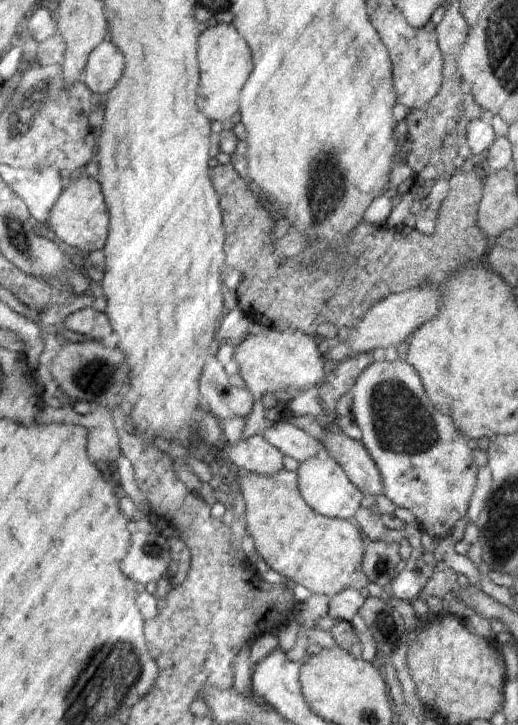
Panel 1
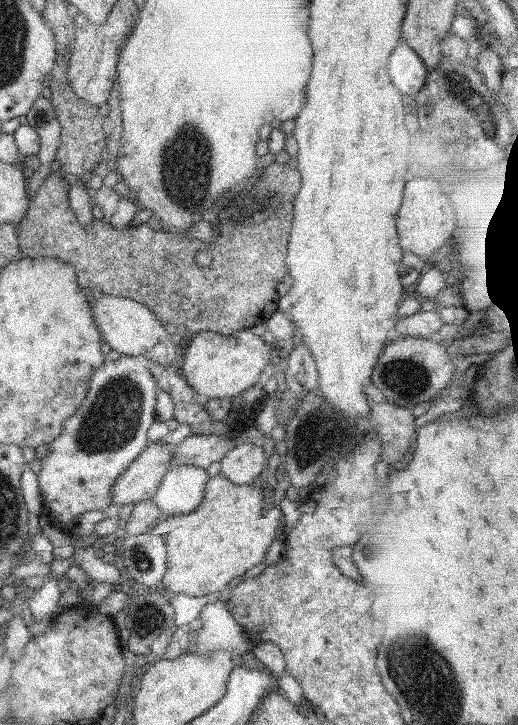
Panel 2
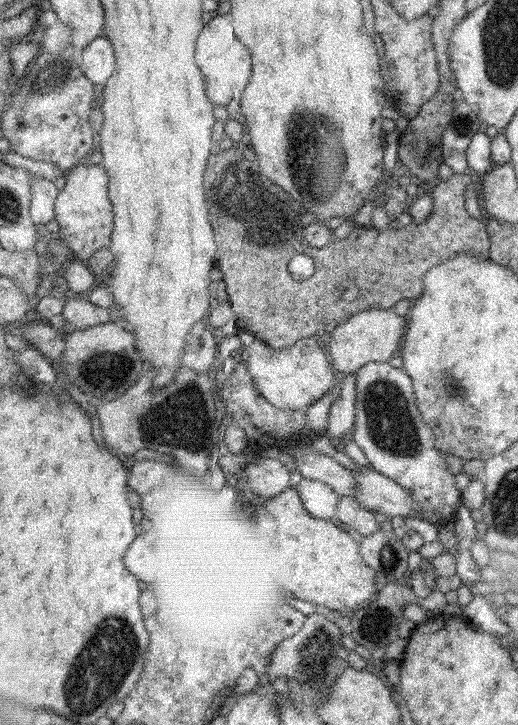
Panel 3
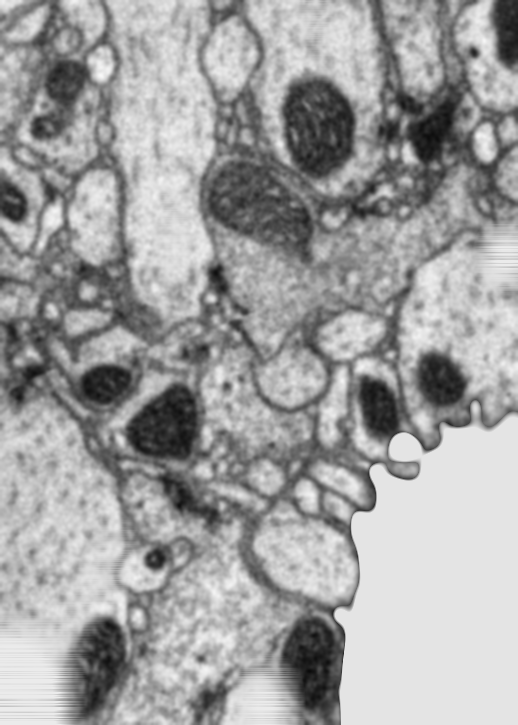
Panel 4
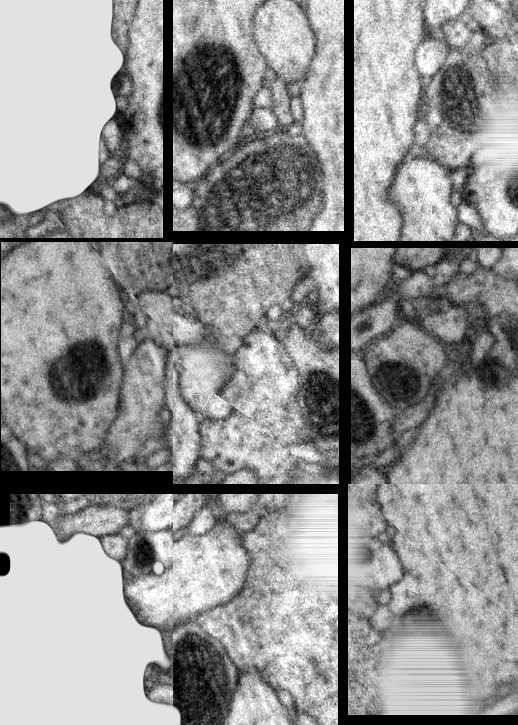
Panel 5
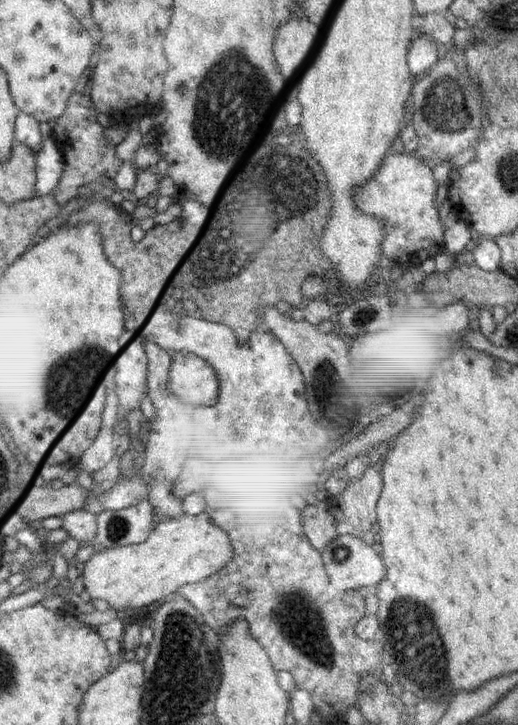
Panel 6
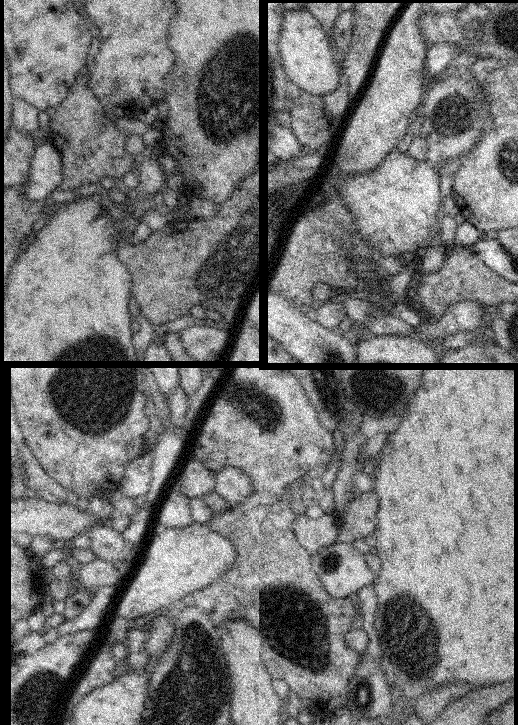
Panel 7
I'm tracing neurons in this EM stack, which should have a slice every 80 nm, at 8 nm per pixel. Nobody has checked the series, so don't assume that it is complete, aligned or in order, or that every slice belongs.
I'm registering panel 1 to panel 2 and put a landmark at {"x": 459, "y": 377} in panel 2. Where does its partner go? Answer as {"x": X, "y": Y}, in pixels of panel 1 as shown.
{"x": 48, "y": 376}

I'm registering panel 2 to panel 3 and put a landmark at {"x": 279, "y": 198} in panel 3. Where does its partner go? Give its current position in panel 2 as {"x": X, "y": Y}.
{"x": 227, "y": 190}

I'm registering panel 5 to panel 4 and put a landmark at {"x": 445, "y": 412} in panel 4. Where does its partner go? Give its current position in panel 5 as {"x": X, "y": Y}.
{"x": 72, "y": 404}

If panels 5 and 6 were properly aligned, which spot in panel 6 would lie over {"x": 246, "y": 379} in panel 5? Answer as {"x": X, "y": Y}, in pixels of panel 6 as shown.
{"x": 252, "y": 379}

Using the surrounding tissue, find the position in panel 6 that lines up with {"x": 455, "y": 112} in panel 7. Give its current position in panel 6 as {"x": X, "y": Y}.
{"x": 446, "y": 106}

